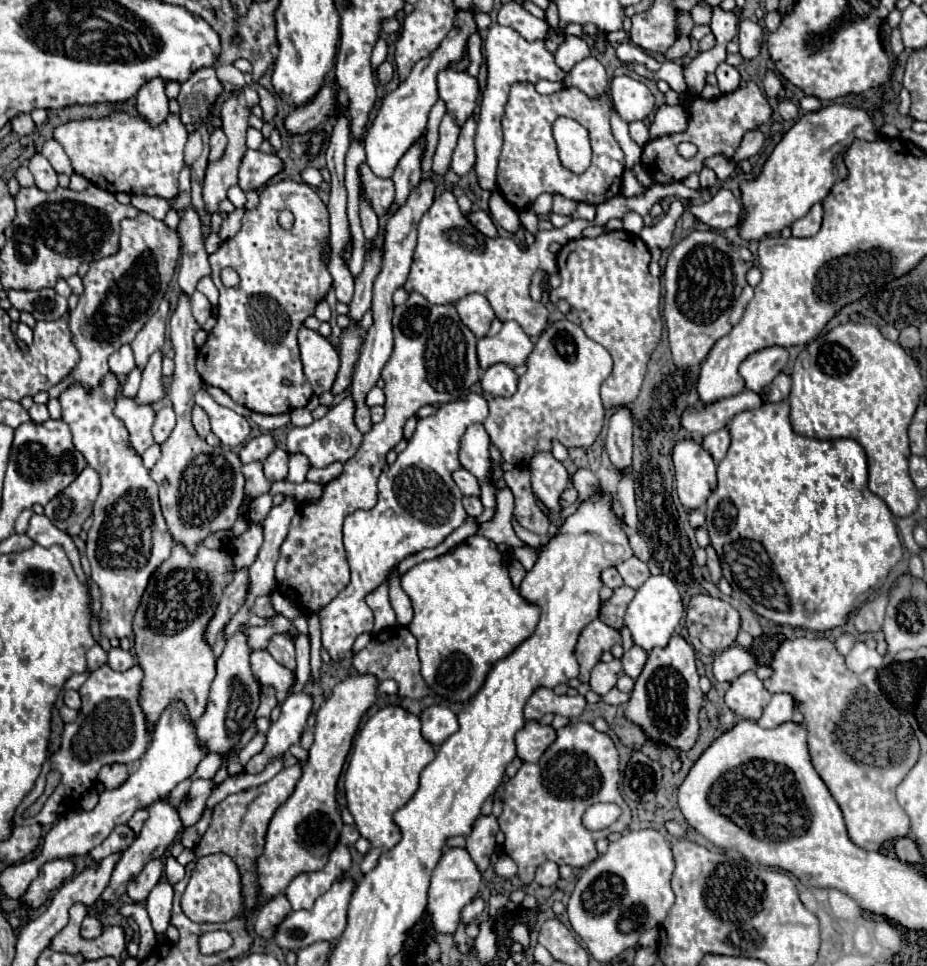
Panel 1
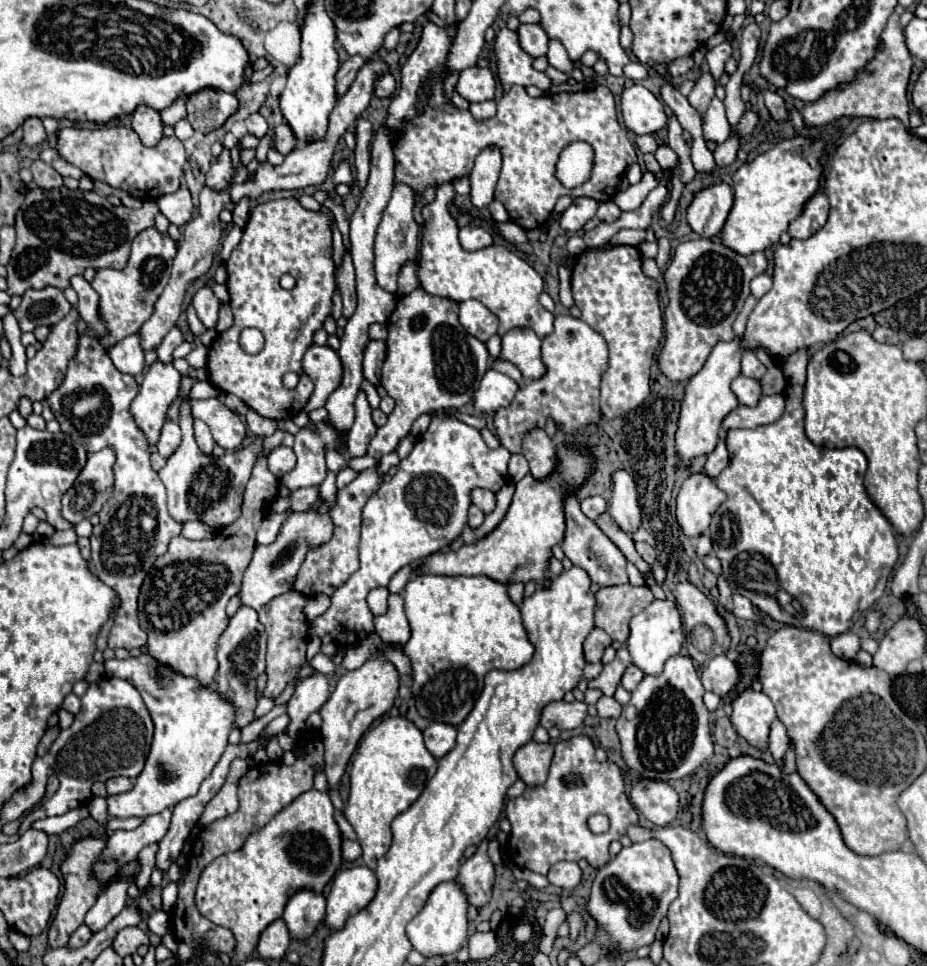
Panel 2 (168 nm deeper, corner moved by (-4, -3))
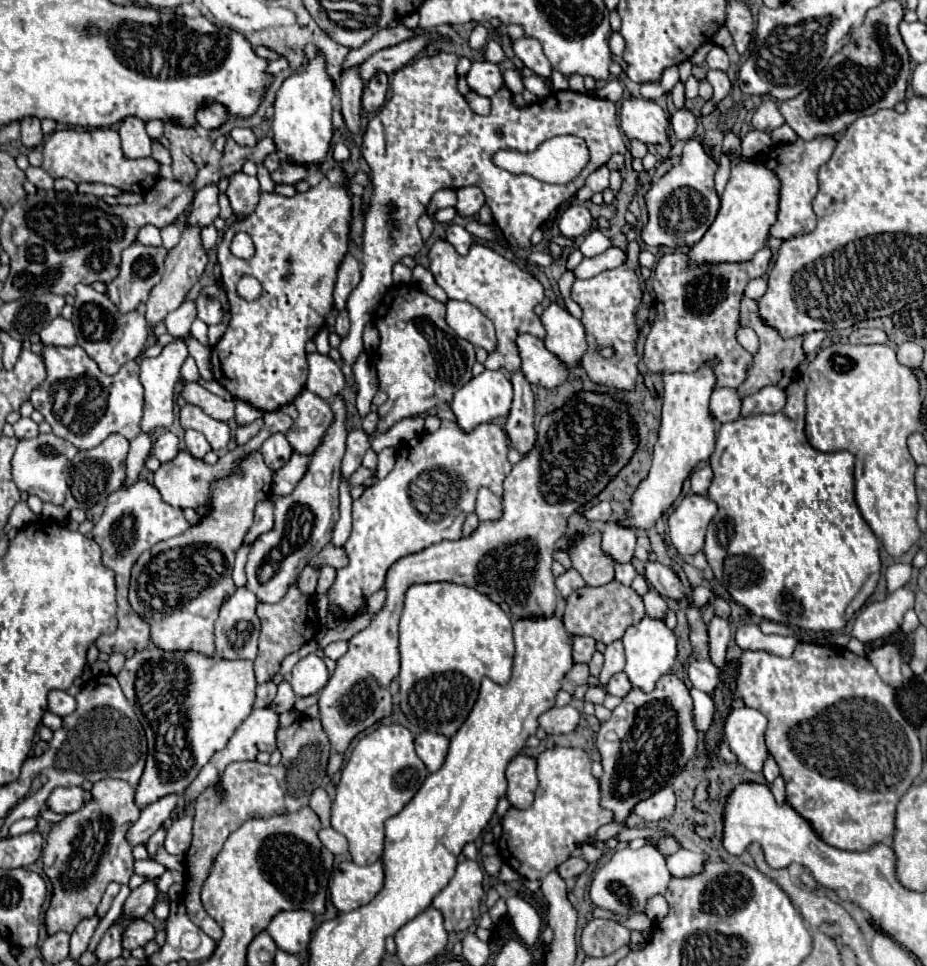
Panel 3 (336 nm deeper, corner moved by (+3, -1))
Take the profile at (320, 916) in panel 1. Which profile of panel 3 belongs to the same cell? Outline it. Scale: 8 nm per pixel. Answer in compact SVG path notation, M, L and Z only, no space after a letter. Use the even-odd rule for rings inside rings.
M344 861L334 869L330 883L330 901L338 911L354 911L370 903L382 889L384 869L382 861L360 867Z

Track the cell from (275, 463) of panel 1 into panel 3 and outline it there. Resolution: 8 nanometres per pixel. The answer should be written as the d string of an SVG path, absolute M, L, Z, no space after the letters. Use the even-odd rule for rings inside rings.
M276 433L276 435L272 435L272 437L268 437L268 439L264 441L260 453L262 453L262 457L264 457L264 463L266 463L272 471L276 471L276 469L280 469L280 467L290 459L292 447L290 447L290 443L286 441L286 437L284 437L282 433Z

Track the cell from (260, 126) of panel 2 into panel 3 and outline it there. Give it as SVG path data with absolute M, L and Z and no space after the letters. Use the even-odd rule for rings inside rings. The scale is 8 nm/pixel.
M236 127L236 129L232 129L230 137L232 137L238 145L248 145L248 147L254 147L254 145L256 145L256 135L254 135L252 129L248 129L248 127Z

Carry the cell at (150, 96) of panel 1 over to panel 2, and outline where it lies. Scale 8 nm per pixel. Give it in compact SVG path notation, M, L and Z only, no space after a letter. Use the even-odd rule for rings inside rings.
M147 105L137 107L131 119L131 129L139 135L145 147L155 147L163 137L163 123L159 119L159 111Z

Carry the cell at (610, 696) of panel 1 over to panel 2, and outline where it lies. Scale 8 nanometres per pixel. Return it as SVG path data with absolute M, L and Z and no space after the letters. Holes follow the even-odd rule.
M601 697L597 701L597 711L603 719L617 719L621 715L621 705L613 697Z

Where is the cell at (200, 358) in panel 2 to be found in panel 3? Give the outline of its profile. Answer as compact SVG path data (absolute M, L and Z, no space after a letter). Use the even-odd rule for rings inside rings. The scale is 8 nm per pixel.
M188 357L182 365L182 379L186 381L196 381L198 379L198 367L196 367L196 361L194 357Z

